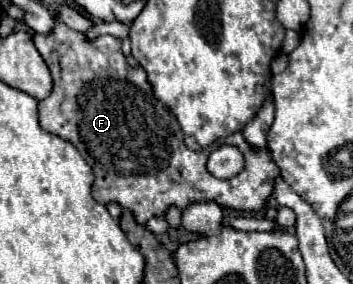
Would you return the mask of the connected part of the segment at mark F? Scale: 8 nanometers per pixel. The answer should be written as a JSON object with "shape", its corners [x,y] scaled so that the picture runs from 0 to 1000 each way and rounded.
{"shape":[[[153,60],[153,95],[142,116],[96,116],[91,137],[153,278],[147,327],[108,363],[113,447],[136,468],[193,489],[221,525],[221,539],[244,560],[244,574],[261,588],[272,616],[261,644],[261,694],[278,715],[323,708],[340,729],[368,736],[397,792],[414,792],[414,778],[431,764],[465,764],[476,729],[487,722],[521,743],[533,722],[567,715],[567,708],[606,708],[623,729],[646,729],[663,743],[748,736],[759,694],[776,673],[776,637],[793,623],[793,588],[776,574],[771,539],[754,518],[714,518],[691,489],[686,461],[669,461],[646,482],[629,482],[629,511],[669,511],[691,539],[691,560],[697,560],[691,595],[646,637],[629,637],[595,616],[584,595],[584,567],[606,511],[572,532],[544,532],[527,518],[499,405],[459,356],[436,342],[431,299],[419,285],[408,236],[363,229],[340,173],[346,137],[317,123],[283,123],[283,130],[249,137],[238,116],[198,102],[164,60]]]}

